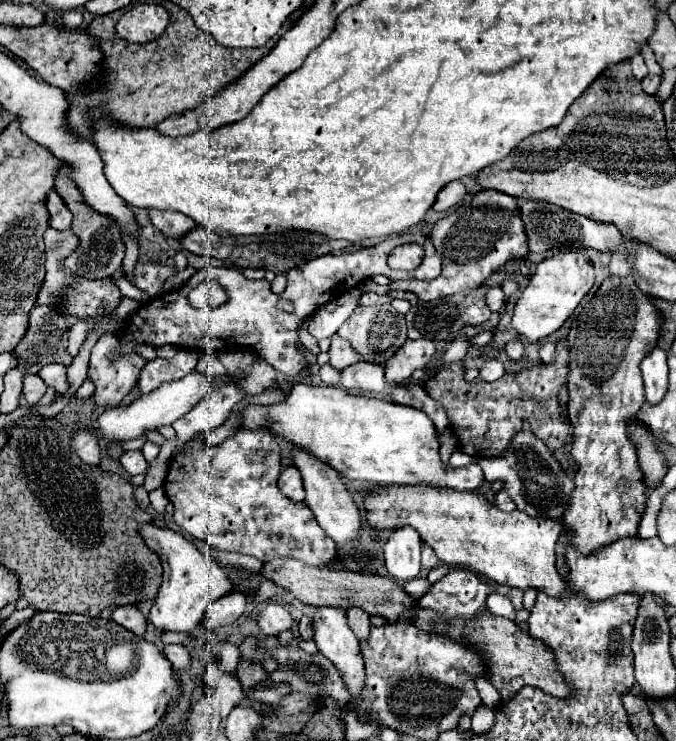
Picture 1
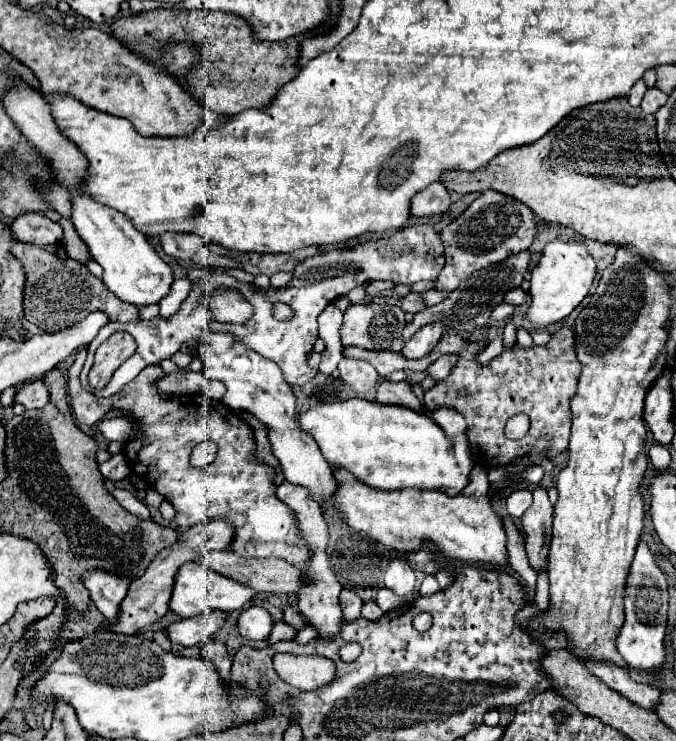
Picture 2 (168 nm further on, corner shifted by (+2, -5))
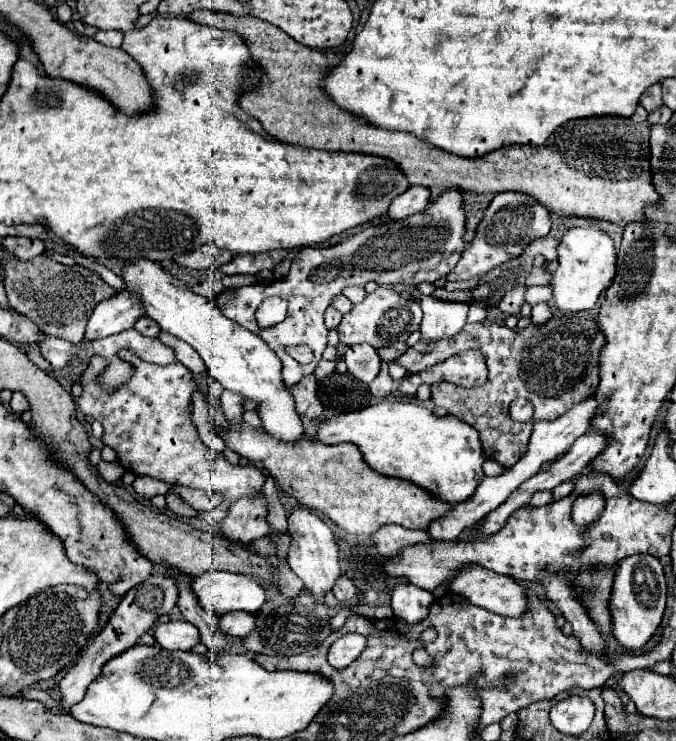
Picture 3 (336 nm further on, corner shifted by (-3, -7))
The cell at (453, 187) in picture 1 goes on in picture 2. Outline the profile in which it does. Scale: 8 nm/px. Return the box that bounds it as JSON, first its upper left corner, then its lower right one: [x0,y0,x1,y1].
[411,182,453,216]

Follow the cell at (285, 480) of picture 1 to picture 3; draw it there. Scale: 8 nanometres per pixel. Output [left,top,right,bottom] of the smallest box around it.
[288,506,340,598]

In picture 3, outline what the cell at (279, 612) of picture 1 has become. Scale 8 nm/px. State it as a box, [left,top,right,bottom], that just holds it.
[220,612,256,638]

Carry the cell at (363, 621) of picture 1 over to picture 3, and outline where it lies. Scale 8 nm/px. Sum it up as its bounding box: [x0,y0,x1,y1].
[332,576,358,602]

